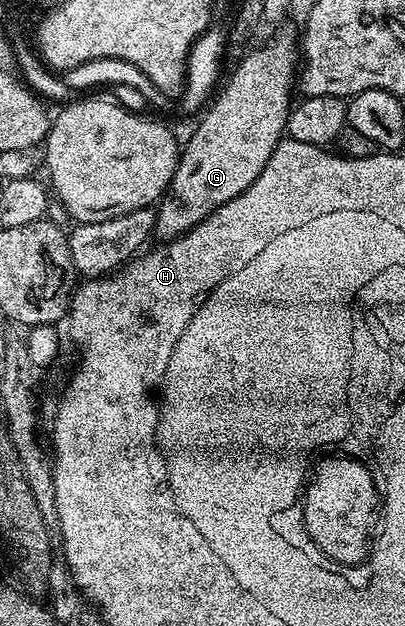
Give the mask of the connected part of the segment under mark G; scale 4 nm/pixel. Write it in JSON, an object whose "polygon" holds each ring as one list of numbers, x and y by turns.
{"polygon":[[275,35,264,47,251,51,235,67,227,88,210,100,209,106,202,112,203,120,194,124,192,137,181,147,179,164,171,179,171,186,163,194,155,212,154,238,159,241,170,241,184,235,189,229,198,227,201,221,209,217,219,206,233,201,265,169,273,149,279,144,281,136,286,132,287,119,291,116,293,98,291,87,297,83,297,39,291,35]]}

